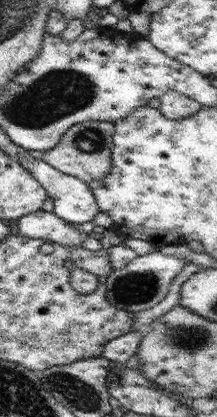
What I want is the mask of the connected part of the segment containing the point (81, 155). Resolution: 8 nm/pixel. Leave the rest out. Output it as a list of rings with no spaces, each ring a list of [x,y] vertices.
[[[84,121],[72,126],[58,145],[44,152],[43,159],[64,174],[79,178],[90,184],[110,174],[112,168],[112,135],[114,123],[104,121]]]

